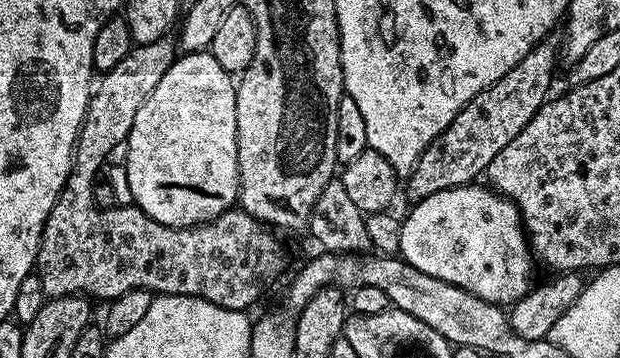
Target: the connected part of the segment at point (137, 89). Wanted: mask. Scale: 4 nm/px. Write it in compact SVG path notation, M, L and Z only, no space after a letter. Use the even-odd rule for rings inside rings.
M166 35L155 43L134 44L127 59L105 73L92 90L85 121L81 124L77 145L73 149L73 162L67 183L58 195L55 207L51 207L51 215L47 215L41 226L41 247L37 250L35 272L39 279L43 279L46 298L84 295L90 299L112 299L132 289L150 289L154 295L187 295L207 299L219 307L245 311L250 308L248 305L253 305L260 299L265 285L271 284L285 265L285 249L277 238L280 236L240 207L228 209L213 221L189 225L184 229L164 225L144 215L133 217L132 208L100 209L95 203L93 184L99 179L100 173L97 172L106 168L111 150L119 143L128 141L139 107L147 103L147 95L155 91L159 79L163 79L167 67L171 67L175 59L175 41L171 38L172 36Z

